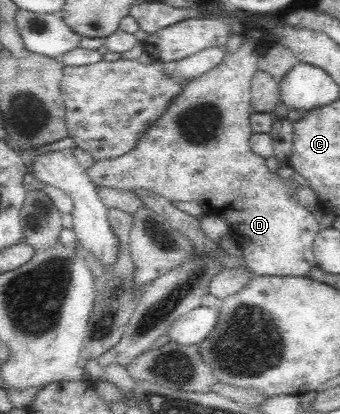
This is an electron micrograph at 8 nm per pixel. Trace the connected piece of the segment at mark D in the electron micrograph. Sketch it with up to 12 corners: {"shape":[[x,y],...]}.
{"shape":[[263,29],[182,88],[95,187],[209,207],[257,276],[321,229],[249,147]]}

